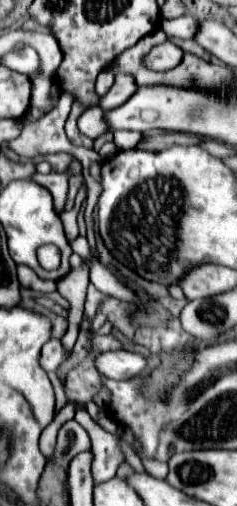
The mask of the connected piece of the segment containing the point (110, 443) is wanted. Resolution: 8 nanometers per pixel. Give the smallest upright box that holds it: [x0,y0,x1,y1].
[67,400,123,484]

